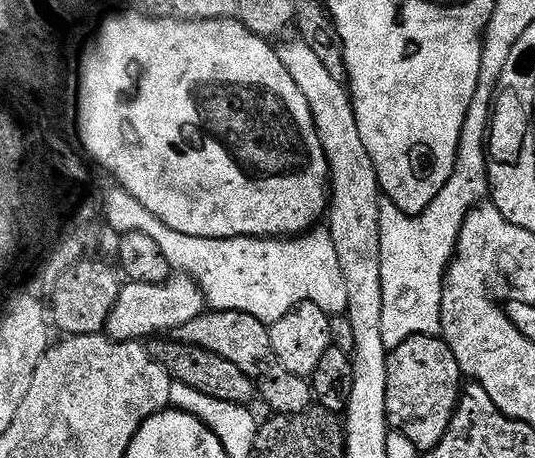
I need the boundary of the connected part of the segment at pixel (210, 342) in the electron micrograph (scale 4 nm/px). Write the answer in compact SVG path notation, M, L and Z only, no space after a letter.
M207 312L196 321L173 331L172 338L176 342L216 352L216 356L224 356L224 360L232 360L232 364L236 364L244 376L252 379L255 391L271 406L274 414L299 414L315 405L311 383L300 376L292 376L292 372L288 372L288 368L276 360L270 347L269 325L252 315Z

